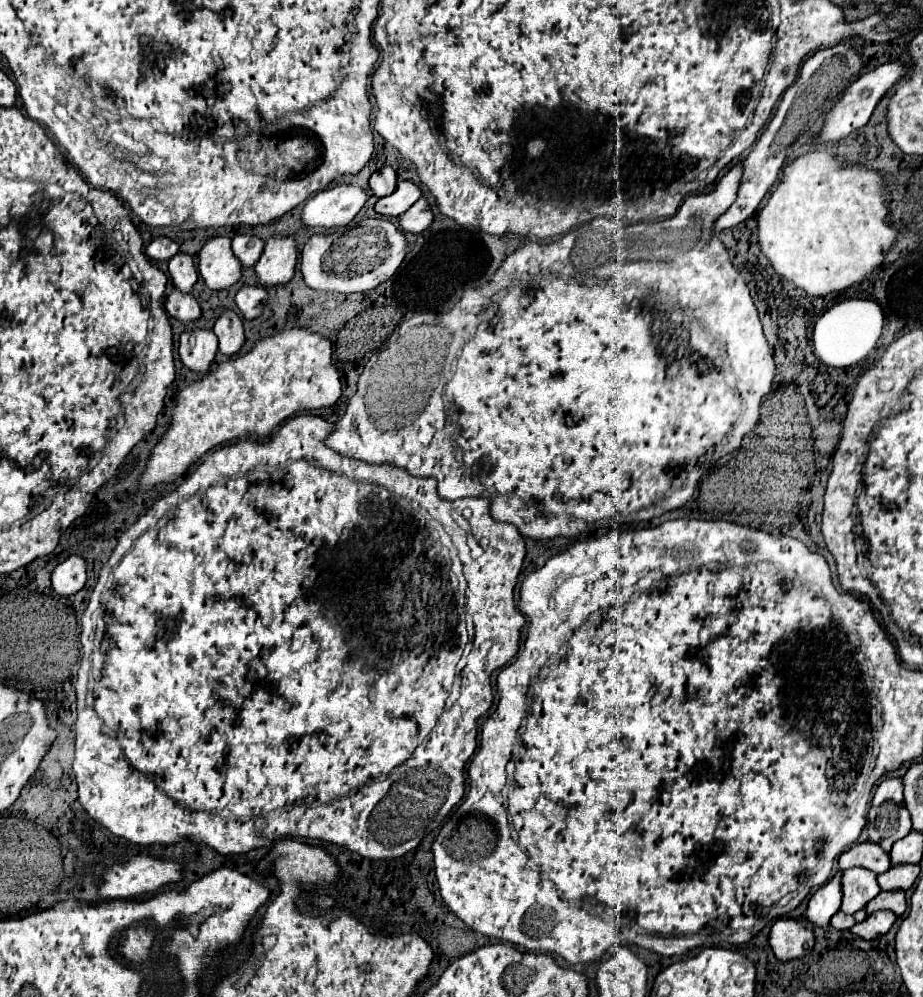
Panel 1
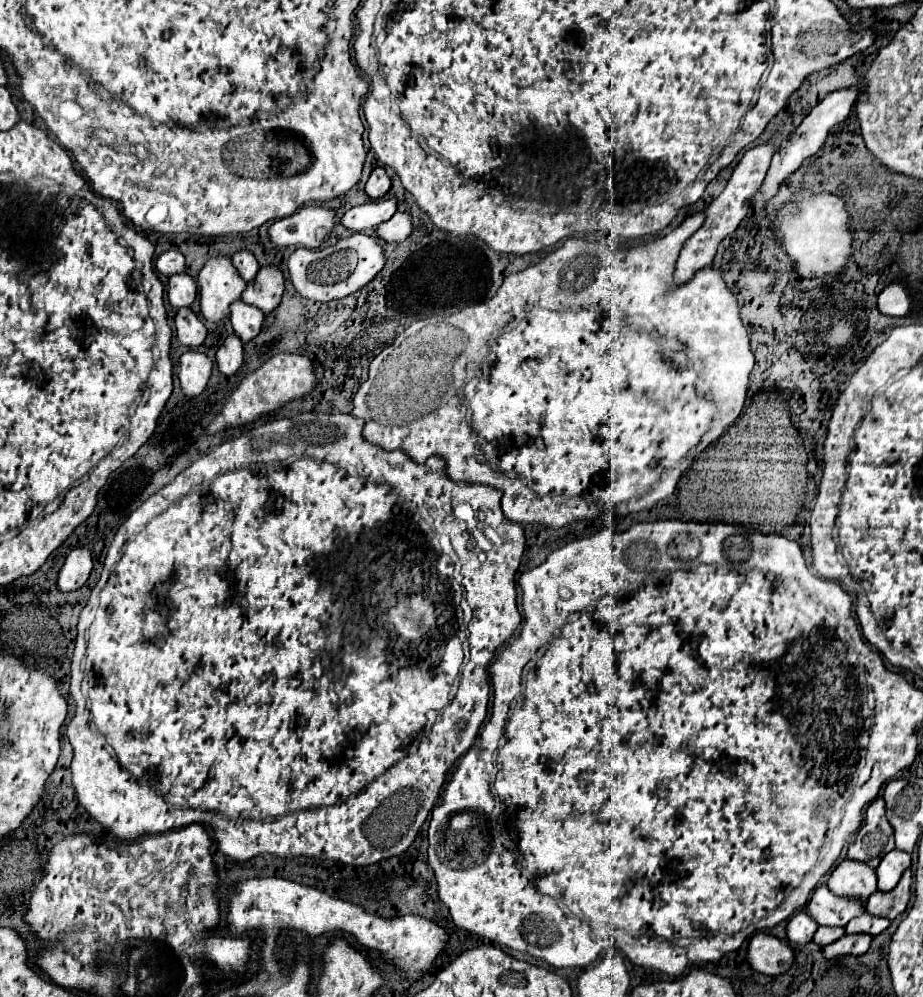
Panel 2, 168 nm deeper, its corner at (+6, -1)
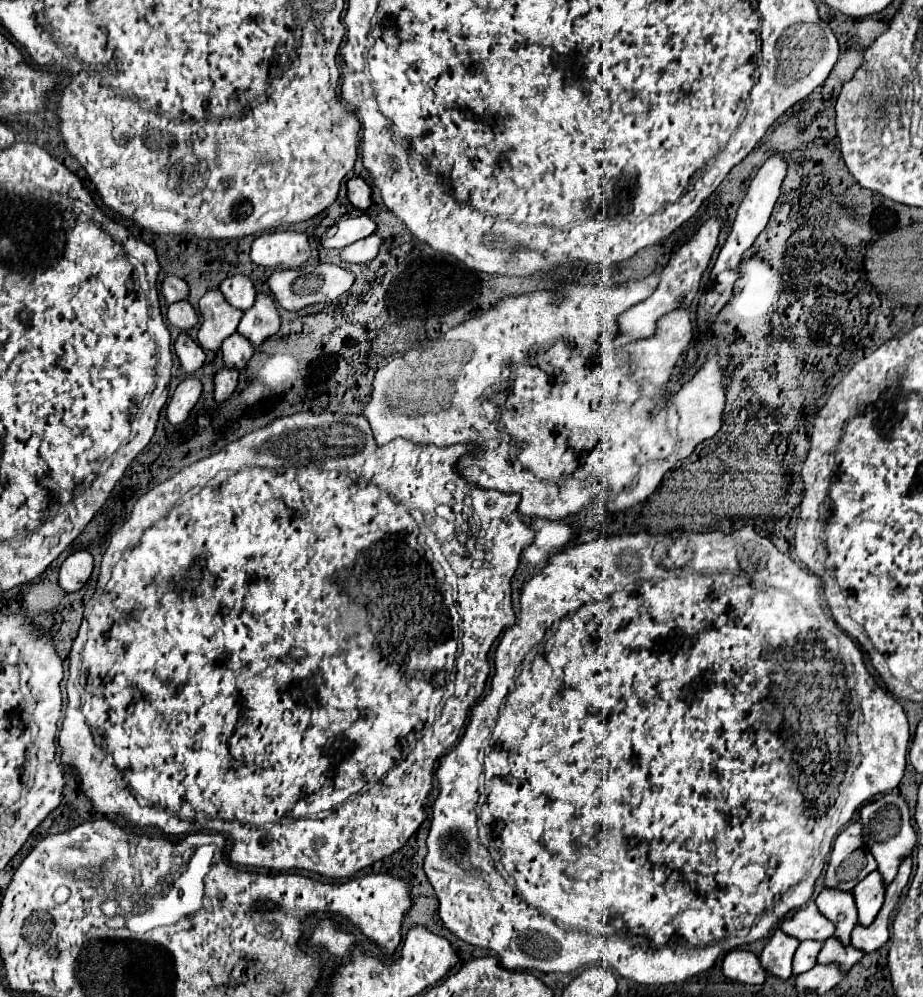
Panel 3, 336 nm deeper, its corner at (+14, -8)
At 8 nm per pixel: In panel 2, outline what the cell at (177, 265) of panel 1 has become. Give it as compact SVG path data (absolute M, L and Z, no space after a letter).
M187 272L181 274L173 274L169 276L169 284L167 284L167 296L173 308L181 308L181 306L191 306L197 294L197 286L193 282L193 278Z

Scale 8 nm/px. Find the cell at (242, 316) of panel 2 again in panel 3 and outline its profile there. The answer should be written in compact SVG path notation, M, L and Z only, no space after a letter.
M235 333L233 337L225 339L221 353L225 359L225 367L239 371L249 363L249 359L253 357L255 351L253 351L253 345L249 345L249 341L245 341L245 337Z

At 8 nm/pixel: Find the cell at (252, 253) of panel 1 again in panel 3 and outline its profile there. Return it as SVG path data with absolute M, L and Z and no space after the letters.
M233 275L233 277L227 277L223 283L221 283L221 293L225 295L225 301L241 311L247 311L253 307L255 303L255 287L251 283L249 277L245 275Z

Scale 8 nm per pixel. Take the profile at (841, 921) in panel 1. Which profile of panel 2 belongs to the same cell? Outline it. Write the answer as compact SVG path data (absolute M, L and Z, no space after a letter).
M819 926L813 940L819 944L819 946L827 946L829 942L835 942L837 938L841 938L845 934L845 928L843 926Z

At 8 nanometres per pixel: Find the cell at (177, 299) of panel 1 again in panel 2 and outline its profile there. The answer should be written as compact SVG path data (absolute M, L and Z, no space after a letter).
M177 308L173 322L175 322L175 336L183 346L195 348L203 344L207 328L191 308Z

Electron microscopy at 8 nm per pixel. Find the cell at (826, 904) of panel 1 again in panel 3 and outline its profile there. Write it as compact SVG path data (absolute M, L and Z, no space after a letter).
M777 929L777 931L771 935L769 943L765 945L763 953L759 955L761 967L763 967L769 975L773 975L773 977L777 977L777 979L781 979L781 981L789 979L789 977L791 977L793 953L797 951L797 945L799 945L797 941L793 941L791 937L785 937L785 933L781 933L781 931Z

